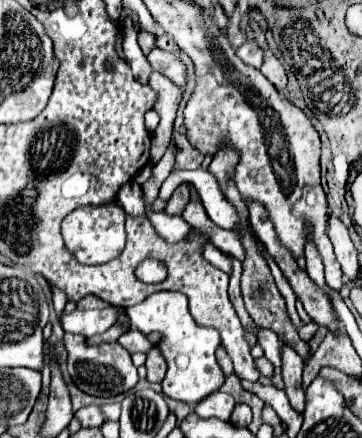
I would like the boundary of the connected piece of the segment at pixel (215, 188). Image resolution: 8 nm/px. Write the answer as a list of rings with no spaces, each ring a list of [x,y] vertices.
[[[207,169],[171,171],[171,175],[161,185],[159,197],[167,201],[181,183],[193,183],[200,196],[201,203],[205,211],[207,211],[207,215],[209,215],[209,219],[217,227],[229,229],[229,231],[239,231],[241,233],[241,219],[239,219],[235,207],[227,201],[227,197],[221,191],[217,179]]]

